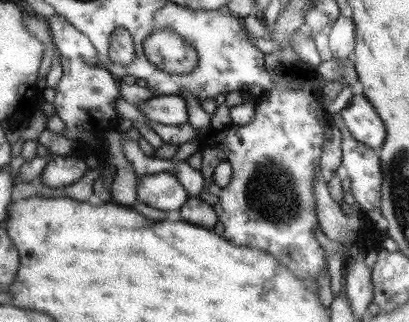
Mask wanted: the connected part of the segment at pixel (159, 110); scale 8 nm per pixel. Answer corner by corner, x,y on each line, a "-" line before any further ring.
173,94
155,95
145,101
136,103
137,110
149,121
161,125
183,125
189,123
185,98

